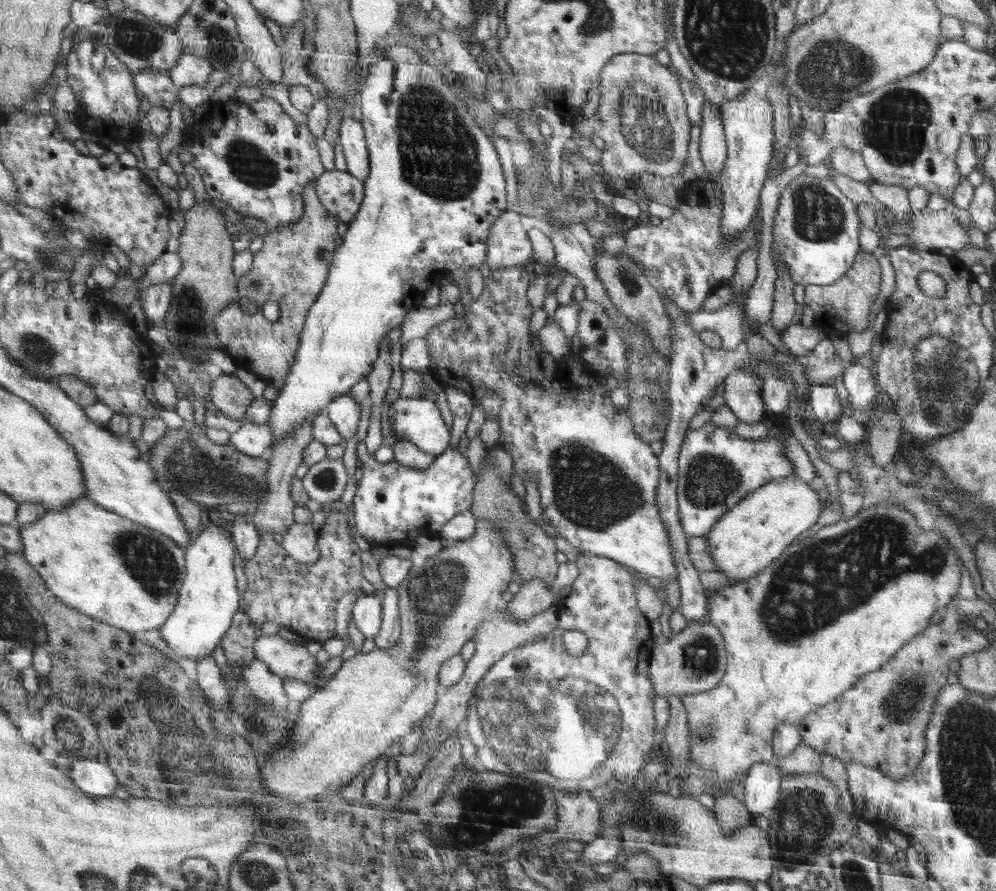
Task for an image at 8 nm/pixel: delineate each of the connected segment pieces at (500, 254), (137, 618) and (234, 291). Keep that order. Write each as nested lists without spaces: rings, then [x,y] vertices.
[[[517,210],[503,212],[491,227],[490,241],[487,243],[488,266],[491,270],[529,266],[533,260],[533,246],[521,225]]]
[[[87,497],[78,500],[70,508],[50,510],[42,520],[38,520],[38,522],[30,524],[30,526],[24,526],[21,533],[24,539],[24,556],[34,568],[42,573],[44,579],[47,580],[48,587],[55,592],[55,595],[59,596],[66,604],[81,610],[84,614],[96,617],[100,622],[112,624],[112,626],[131,633],[160,630],[168,622],[168,619],[175,614],[176,607],[179,606],[181,592],[188,576],[187,552],[180,544],[176,544],[176,540],[172,540],[164,532],[158,532],[158,530],[154,530],[154,528],[150,528],[146,524],[140,524],[136,520],[126,518],[126,516],[120,516],[120,513],[112,512],[112,510],[104,508],[101,504]]]
[[[212,201],[197,202],[194,208],[183,212],[186,225],[179,238],[180,256],[184,260],[182,272],[174,283],[174,302],[164,327],[170,343],[178,349],[192,367],[208,364],[208,351],[218,347],[225,350],[220,340],[216,321],[238,299],[238,277],[235,270],[234,234],[228,232],[226,216]]]

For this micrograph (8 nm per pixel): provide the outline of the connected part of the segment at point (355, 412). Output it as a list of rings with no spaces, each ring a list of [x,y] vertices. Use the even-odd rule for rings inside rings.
[[[346,394],[332,399],[332,402],[324,408],[324,412],[342,434],[344,441],[355,437],[362,413],[359,402],[352,396]]]

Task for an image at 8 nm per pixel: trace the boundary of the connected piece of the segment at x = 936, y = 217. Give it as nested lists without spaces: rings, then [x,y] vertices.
[[[928,208],[911,211],[906,223],[912,225],[909,246],[926,250],[952,248],[955,251],[971,244],[971,235],[960,226],[958,218],[948,209],[930,212]]]

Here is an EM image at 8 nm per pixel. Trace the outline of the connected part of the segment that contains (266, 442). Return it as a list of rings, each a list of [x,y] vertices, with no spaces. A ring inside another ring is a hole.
[[[250,424],[244,426],[231,436],[231,442],[239,452],[252,457],[261,457],[273,444],[273,433],[270,426]]]

